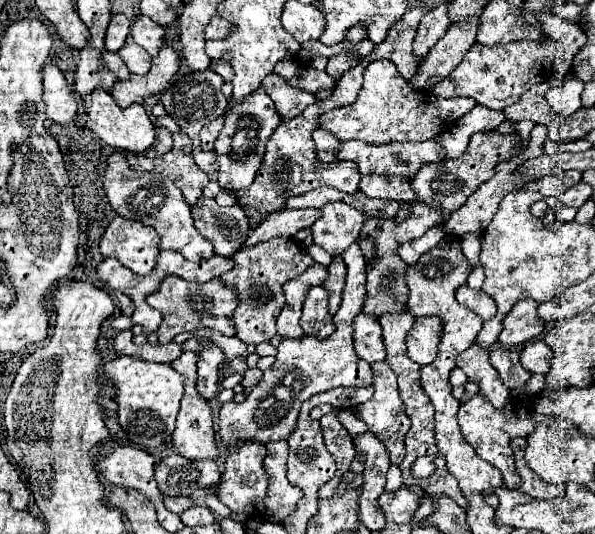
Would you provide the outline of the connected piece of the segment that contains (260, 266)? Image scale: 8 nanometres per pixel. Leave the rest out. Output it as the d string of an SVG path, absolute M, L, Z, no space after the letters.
M274 237L254 247L236 251L232 255L232 261L234 267L226 271L220 277L220 281L236 293L238 307L232 317L236 325L236 337L250 345L270 341L276 335L276 319L284 307L284 295L282 295L284 281L290 281L300 273L304 273L314 263L314 259L294 239Z

